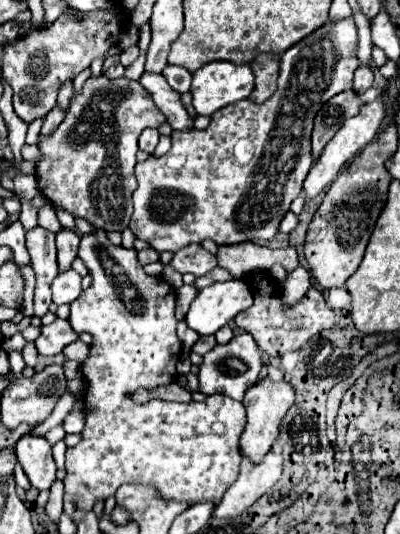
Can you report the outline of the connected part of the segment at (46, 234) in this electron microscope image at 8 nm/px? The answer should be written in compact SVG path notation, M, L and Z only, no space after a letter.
M35 226L27 232L27 250L33 260L33 270L37 276L35 284L35 316L45 316L51 304L51 282L59 274L55 268L55 234Z

